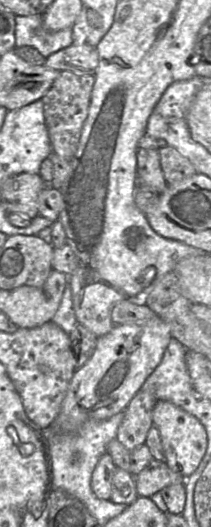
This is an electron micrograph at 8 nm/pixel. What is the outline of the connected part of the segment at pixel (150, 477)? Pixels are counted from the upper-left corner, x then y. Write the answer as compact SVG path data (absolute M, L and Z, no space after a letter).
M153 459L137 476L135 476L138 497L150 498L163 488L184 483L185 479L180 474L172 471L166 462Z

